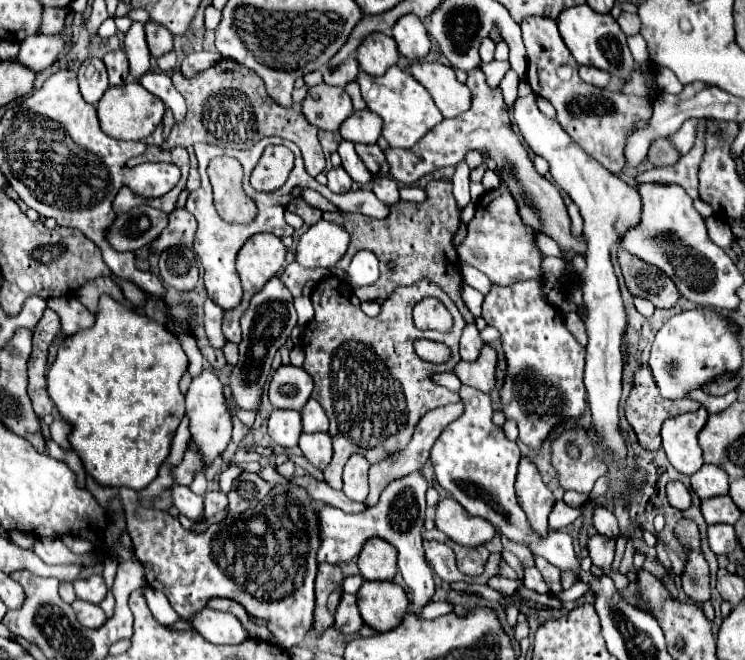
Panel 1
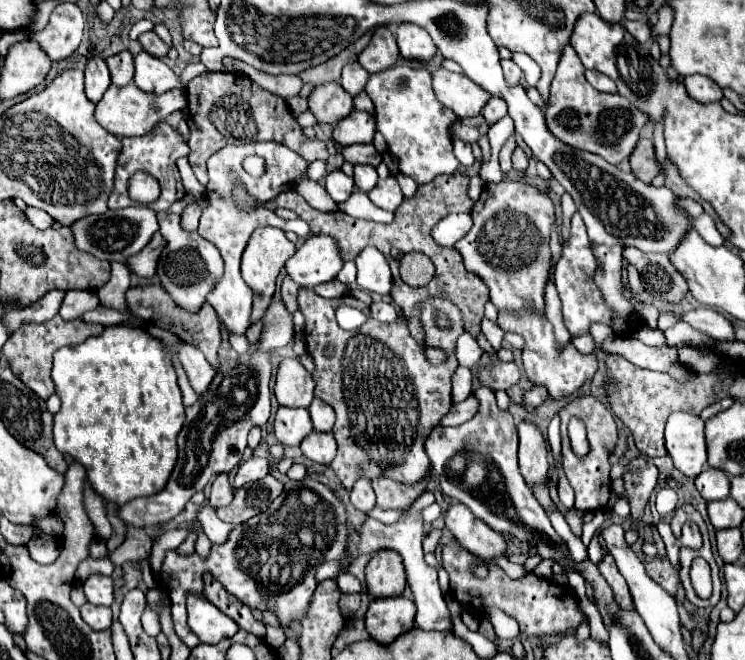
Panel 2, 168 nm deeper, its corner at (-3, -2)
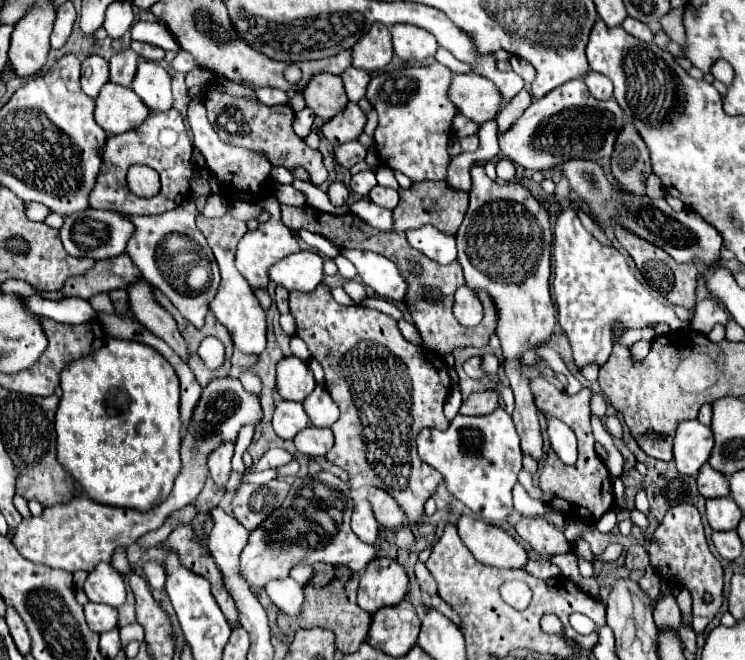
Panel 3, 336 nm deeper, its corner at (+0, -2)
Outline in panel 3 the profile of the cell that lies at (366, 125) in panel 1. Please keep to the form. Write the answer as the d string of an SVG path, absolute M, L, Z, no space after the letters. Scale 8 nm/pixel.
M348 103L348 107L340 115L328 119L320 131L332 145L342 145L358 139L364 125L366 125L364 111L358 107L358 103Z

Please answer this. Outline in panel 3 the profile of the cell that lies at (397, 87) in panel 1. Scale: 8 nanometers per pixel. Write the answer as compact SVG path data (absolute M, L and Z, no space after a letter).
M432 63L428 67L404 67L390 73L376 75L366 91L366 99L378 113L378 127L374 133L378 159L408 175L412 181L444 181L450 163L448 143L452 135L452 119L456 115L454 103L448 99L448 87L454 73Z

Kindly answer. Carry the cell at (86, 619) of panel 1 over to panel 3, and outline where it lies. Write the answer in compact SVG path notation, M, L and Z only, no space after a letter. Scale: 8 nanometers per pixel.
M86 603L84 605L88 627L96 633L106 633L118 625L118 609L110 605L98 605L98 603Z

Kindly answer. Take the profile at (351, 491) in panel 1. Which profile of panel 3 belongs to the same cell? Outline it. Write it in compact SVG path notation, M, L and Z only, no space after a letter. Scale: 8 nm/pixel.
M358 501L352 513L352 531L362 543L372 545L378 537L378 523L372 515L372 507L368 507L368 501Z

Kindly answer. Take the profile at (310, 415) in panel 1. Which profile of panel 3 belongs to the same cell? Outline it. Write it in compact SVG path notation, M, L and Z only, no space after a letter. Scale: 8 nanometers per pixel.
M320 385L304 399L304 411L314 427L330 427L338 419L338 405Z

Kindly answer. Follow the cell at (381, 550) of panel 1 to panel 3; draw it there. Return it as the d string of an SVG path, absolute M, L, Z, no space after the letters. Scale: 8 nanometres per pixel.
M374 559L360 577L358 603L364 611L376 613L384 605L398 605L408 593L408 575L392 559Z

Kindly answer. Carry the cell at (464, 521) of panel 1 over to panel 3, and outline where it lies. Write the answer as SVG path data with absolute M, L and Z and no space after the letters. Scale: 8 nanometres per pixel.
M462 515L456 525L464 545L480 563L498 569L526 567L528 551L508 531L482 519L472 519L468 515Z

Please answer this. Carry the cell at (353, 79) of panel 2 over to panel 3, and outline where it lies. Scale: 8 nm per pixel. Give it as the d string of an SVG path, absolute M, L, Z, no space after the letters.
M348 67L348 71L344 71L340 77L342 77L342 81L344 81L348 99L354 101L354 103L358 103L358 101L366 95L366 87L368 87L370 75L368 75L366 71L362 71L362 69Z

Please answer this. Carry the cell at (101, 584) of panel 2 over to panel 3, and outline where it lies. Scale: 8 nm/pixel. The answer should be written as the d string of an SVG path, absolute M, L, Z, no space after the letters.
M98 563L98 567L88 575L84 591L92 603L106 603L110 607L120 607L126 603L126 585L120 573L108 563Z

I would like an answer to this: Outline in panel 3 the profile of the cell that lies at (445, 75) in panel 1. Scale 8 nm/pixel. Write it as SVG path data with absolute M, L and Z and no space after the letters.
M456 75L450 85L450 99L452 103L472 121L478 125L496 119L502 107L502 93L496 91L496 85L478 75Z

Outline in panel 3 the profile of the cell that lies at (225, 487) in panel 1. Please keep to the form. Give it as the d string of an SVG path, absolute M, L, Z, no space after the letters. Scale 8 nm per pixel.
M270 449L264 453L264 457L258 461L258 465L254 465L254 471L280 467L280 465L286 465L290 461L292 461L292 455L286 449Z

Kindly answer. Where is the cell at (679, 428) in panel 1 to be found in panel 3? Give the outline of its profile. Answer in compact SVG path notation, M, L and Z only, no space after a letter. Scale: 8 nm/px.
M698 419L680 423L674 439L674 461L680 473L696 475L708 461L714 447L712 429L702 425Z

